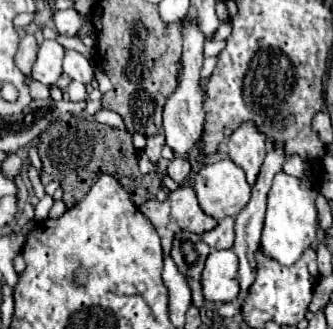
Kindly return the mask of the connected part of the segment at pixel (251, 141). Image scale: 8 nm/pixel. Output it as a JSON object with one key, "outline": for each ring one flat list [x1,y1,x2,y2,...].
{"outline":[[243,122,229,138,229,156,247,174,249,184,255,182,259,174,259,164,263,164,263,152,267,150,267,136,253,124]]}

